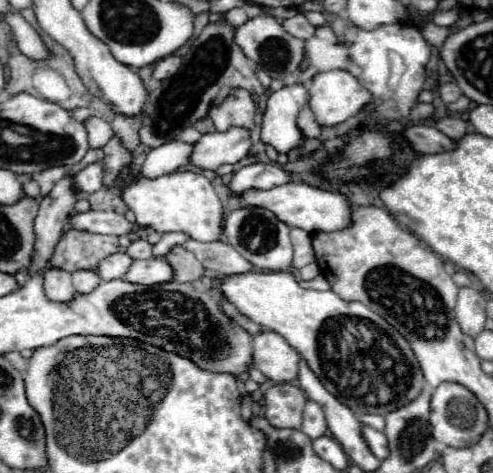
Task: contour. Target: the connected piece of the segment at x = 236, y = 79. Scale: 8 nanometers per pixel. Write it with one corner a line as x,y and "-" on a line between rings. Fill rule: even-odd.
208,23
204,31
194,39
190,51
182,57
182,67
178,73
170,79
160,81
158,89
148,95
142,125
138,131
140,143
154,149
168,141
176,141
186,127
206,117
212,107
226,101
228,95
238,87
244,87
252,95
264,93
260,81
248,65
246,55
242,55
242,49
234,43
234,27
228,27
224,23

